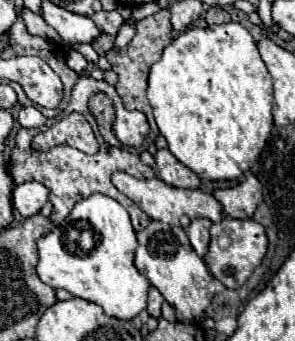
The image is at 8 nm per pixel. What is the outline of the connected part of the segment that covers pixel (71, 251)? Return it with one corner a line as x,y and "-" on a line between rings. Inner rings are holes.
92,195
70,211
68,219
38,239
38,277
54,287
66,289
74,297
92,301
116,319
134,319
146,309
148,279
134,267
136,233
128,211
108,195
-
76,233
80,233
76,243

